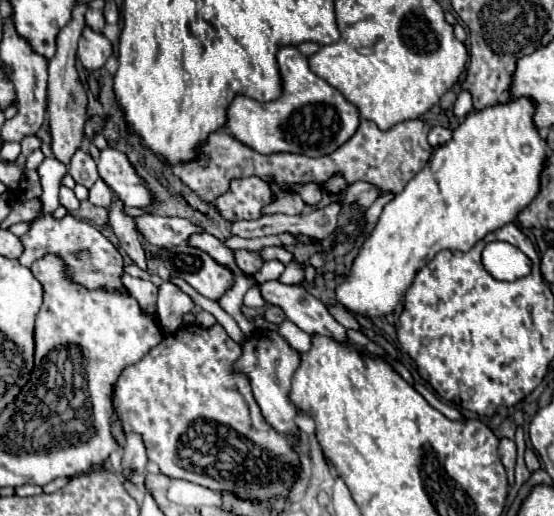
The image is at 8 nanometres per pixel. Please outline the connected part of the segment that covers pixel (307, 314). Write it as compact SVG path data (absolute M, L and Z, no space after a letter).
M269 280L269 282L263 282L263 284L259 284L259 286L261 286L261 292L263 292L263 298L265 298L269 304L279 306L279 308L285 312L287 320L291 320L293 324L297 324L303 332L327 336L327 338L331 338L331 340L337 340L337 342L341 342L341 344L357 350L359 354L369 354L363 346L357 346L355 342L349 340L347 328L343 328L343 326L329 314L327 306L325 306L323 302L319 302L317 298L313 298L305 288L301 288L301 286L287 286L287 284L281 284L281 282L277 282L277 280Z

